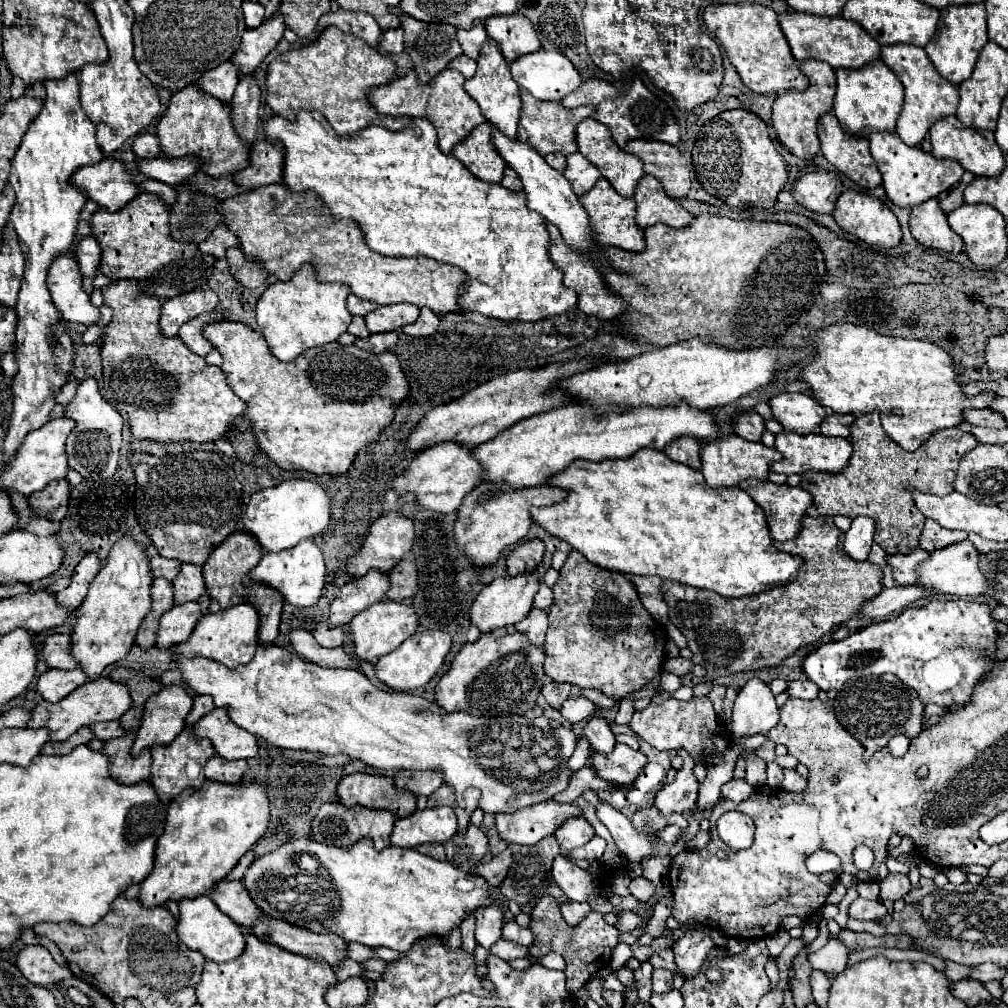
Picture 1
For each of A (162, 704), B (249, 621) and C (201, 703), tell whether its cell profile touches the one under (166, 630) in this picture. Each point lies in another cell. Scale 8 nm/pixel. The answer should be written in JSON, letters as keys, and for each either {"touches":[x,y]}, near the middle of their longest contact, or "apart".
{"A":"apart","B":{"touches":[191,633]},"C":"apart"}

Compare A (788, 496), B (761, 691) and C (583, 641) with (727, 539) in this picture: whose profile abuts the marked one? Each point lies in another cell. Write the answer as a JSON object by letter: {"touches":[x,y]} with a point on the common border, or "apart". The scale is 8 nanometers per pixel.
{"A":{"touches":[762,508]},"B":"apart","C":{"touches":[600,565]}}

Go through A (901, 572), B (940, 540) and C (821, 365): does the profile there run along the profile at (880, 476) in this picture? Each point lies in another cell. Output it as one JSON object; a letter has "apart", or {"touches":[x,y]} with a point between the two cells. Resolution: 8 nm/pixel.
{"A":{"touches":[903,553]},"B":{"touches":[921,532]},"C":{"touches":[895,440]}}

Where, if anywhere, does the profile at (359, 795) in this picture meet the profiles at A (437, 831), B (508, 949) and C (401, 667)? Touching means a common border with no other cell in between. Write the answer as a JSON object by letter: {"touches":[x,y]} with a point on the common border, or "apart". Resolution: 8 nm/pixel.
{"A":{"touches":[406,815]},"B":"apart","C":"apart"}

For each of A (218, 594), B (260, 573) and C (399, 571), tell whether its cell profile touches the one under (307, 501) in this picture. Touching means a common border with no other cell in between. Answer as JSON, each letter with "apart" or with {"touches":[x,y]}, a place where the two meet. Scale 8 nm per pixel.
{"A":{"touches":[255,537]},"B":{"touches":[290,547]},"C":"apart"}

